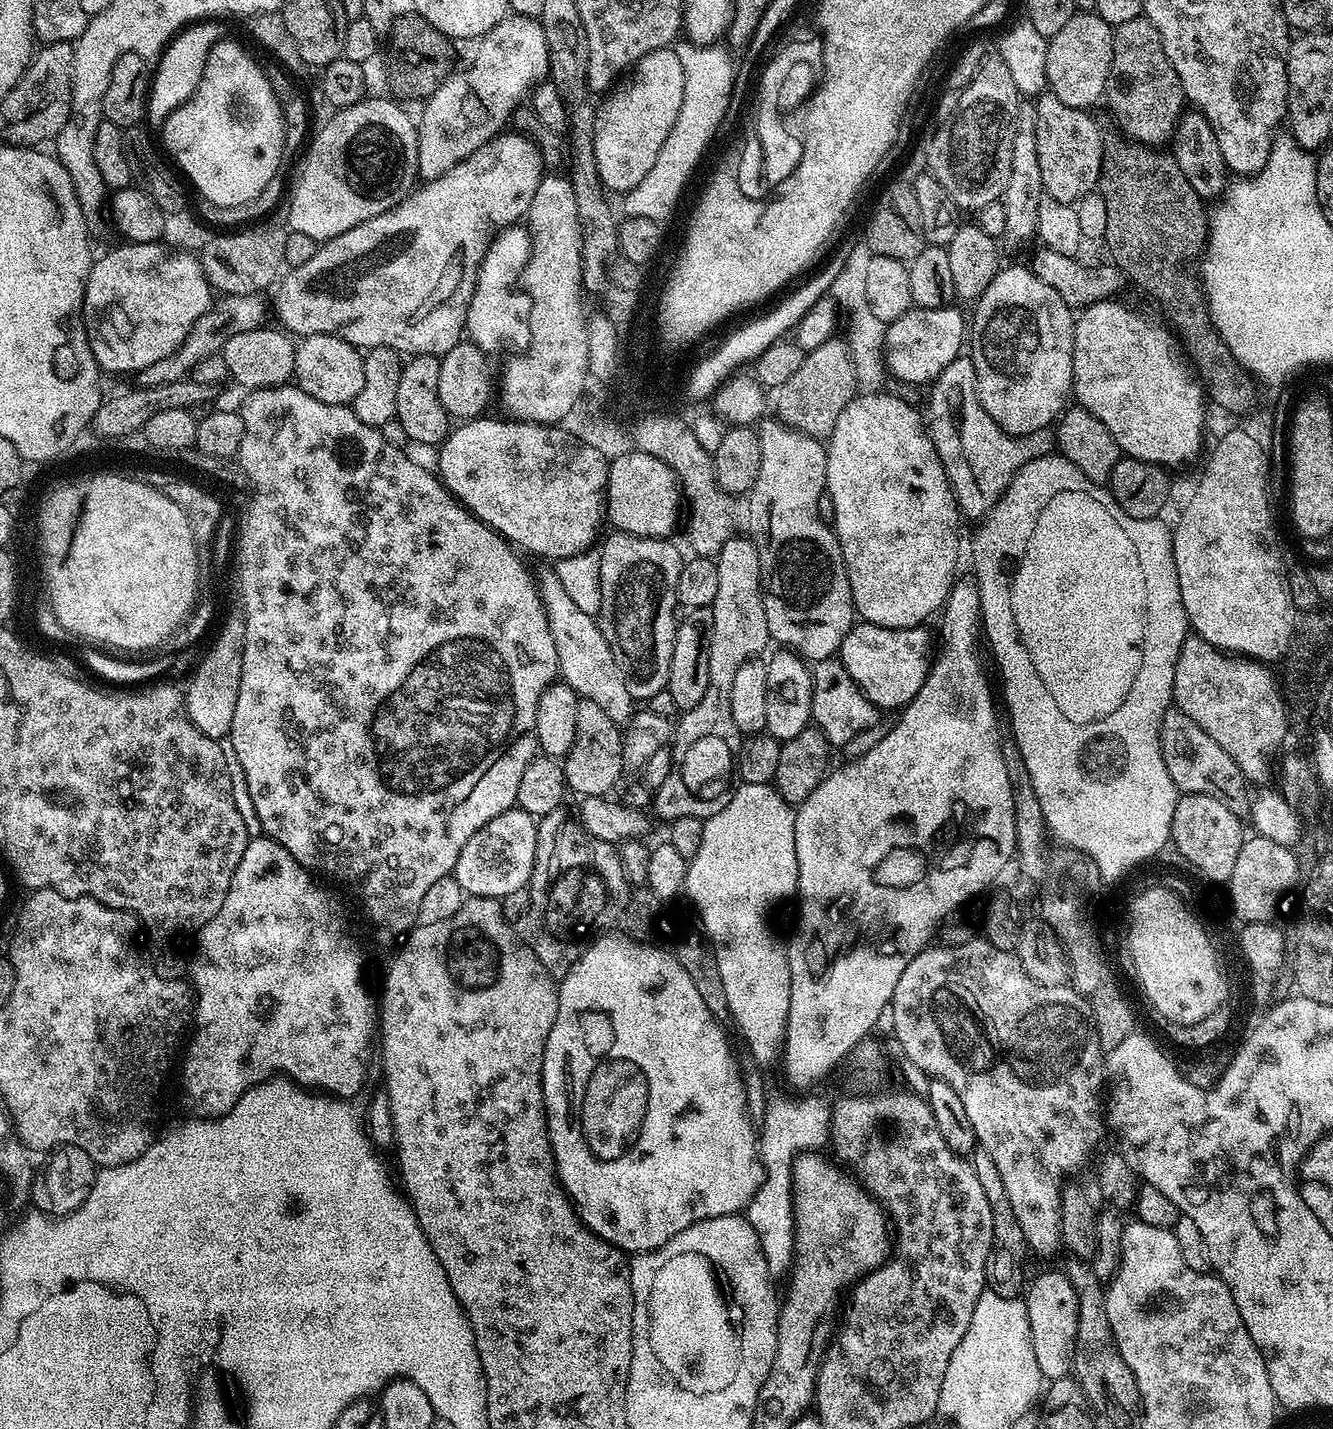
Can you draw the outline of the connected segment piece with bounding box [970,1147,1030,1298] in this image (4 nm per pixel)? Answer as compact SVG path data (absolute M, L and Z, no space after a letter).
M977 1147L971 1153L970 1163L974 1174L978 1174L978 1182L982 1190L986 1190L986 1202L990 1202L990 1210L994 1213L994 1238L992 1249L986 1258L984 1282L987 1291L1002 1294L1002 1298L1017 1298L1025 1291L1024 1259L1030 1256L1026 1238L1022 1234L1022 1226L1018 1226L1018 1218L1014 1218L1014 1210L1010 1206L1010 1197L1006 1194L1006 1185L998 1175L998 1166L994 1166L994 1158L986 1154L986 1150Z

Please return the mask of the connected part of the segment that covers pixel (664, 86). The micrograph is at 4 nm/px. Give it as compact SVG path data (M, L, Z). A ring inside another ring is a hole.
M675 47L659 48L646 54L634 68L635 71L625 75L596 108L594 159L598 162L601 182L612 194L626 193L646 178L650 166L654 166L654 158L658 158L658 150L662 150L662 142L666 142L666 134L670 134L674 122L678 122L682 90L686 90L686 74L682 62L678 62Z

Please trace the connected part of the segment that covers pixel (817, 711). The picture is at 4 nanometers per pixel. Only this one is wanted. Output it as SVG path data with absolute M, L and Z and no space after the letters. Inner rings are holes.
M829 658L815 661L812 673L812 718L811 723L819 728L829 745L841 746L862 730L868 730L881 723L882 712L869 702L860 687L850 678L839 659Z

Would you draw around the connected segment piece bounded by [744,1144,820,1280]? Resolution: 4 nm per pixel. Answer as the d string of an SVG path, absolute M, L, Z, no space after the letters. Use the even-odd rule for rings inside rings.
M808 1144L805 1148L788 1148L788 1160L768 1160L768 1156L759 1156L764 1177L758 1190L752 1195L751 1202L744 1209L744 1217L758 1234L759 1245L762 1246L766 1258L768 1273L773 1279L780 1279L791 1271L795 1263L796 1233L795 1216L792 1215L792 1176L793 1165L801 1155L819 1151L817 1144Z

